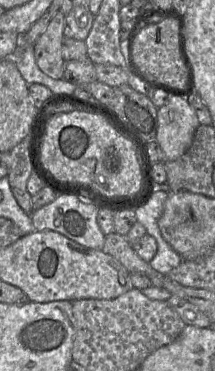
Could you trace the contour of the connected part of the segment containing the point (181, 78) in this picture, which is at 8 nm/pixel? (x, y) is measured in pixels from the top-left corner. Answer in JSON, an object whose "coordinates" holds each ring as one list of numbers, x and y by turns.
{"coordinates":[[168,18,144,28,134,39,132,59,142,72,166,86,187,90,191,85,190,74,182,56,179,18]]}

